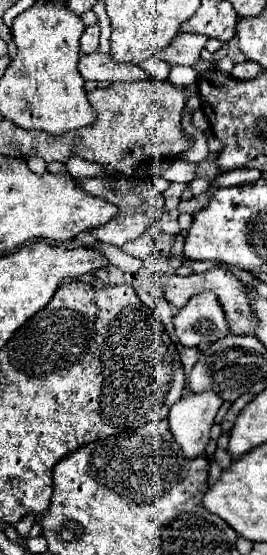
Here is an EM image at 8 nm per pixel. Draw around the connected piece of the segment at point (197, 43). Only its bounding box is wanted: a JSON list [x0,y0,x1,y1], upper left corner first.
[154,32,206,66]

